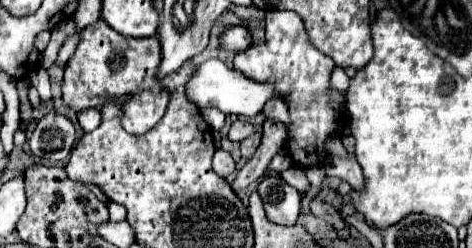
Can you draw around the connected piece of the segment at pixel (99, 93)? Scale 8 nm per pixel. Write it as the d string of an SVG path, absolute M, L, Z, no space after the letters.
M97 21L89 27L85 27L85 31L81 31L77 51L73 53L73 57L69 59L69 63L65 67L63 99L75 113L79 113L81 109L89 109L89 107L99 109L111 97L131 95L133 99L127 101L127 105L123 107L123 127L125 127L125 131L129 131L133 135L141 135L141 133L149 131L153 125L157 125L159 119L165 115L165 109L167 109L169 95L165 89L159 87L159 81L155 81L155 71L157 71L160 62L161 45L158 37L135 39L135 37L119 35L105 21Z

